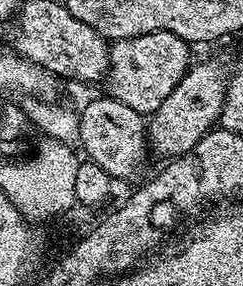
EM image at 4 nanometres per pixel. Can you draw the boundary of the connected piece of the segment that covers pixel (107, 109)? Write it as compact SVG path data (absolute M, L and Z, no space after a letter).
M101 94L97 100L92 100L79 112L81 142L80 148L87 159L92 160L113 181L128 180L143 166L144 152L148 148L148 129L145 117L138 110L130 110L114 97Z

